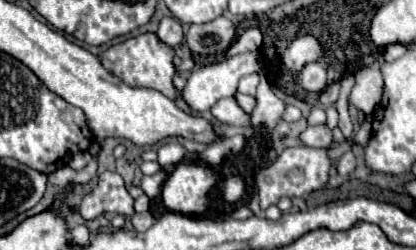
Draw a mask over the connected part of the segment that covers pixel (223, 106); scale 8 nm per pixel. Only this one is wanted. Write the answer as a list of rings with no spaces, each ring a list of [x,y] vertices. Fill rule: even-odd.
[[[221,98],[219,102],[215,102],[211,112],[215,114],[215,118],[219,122],[227,122],[231,126],[245,126],[245,124],[249,124],[249,114],[243,112],[237,106],[235,98]]]

